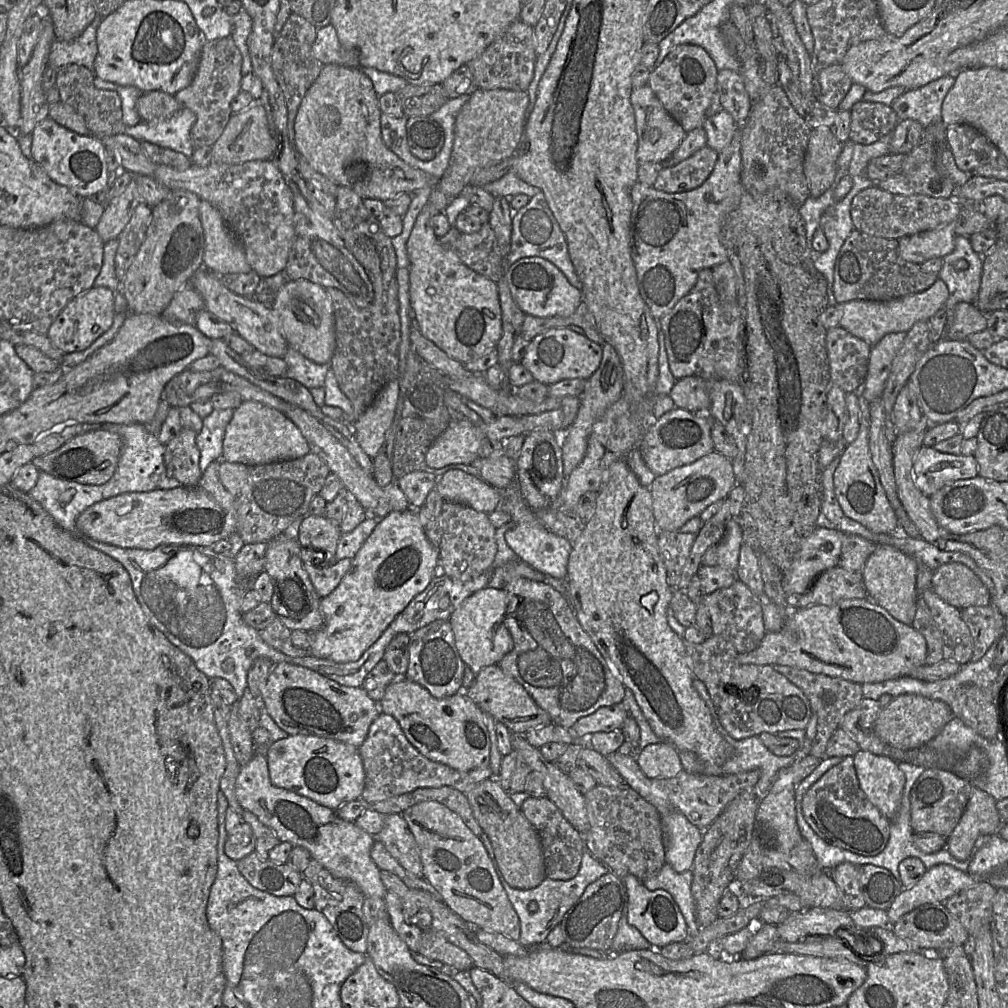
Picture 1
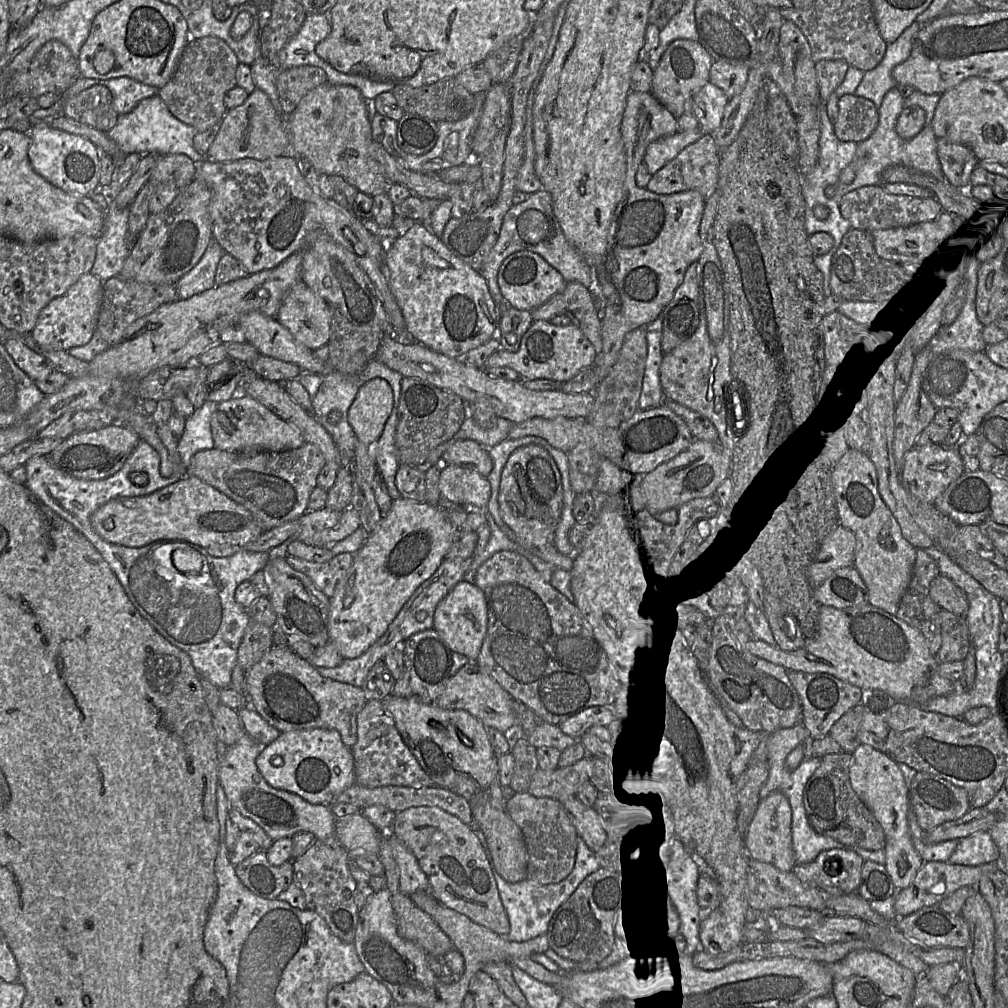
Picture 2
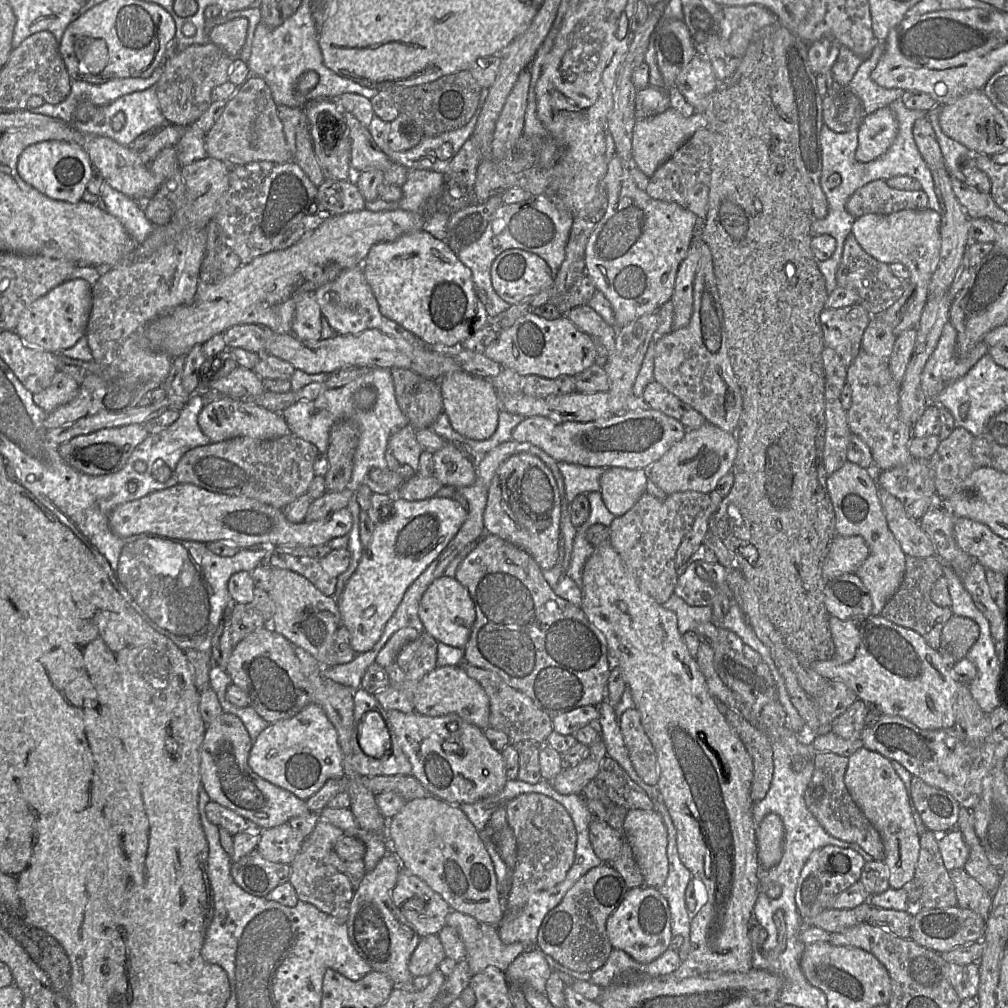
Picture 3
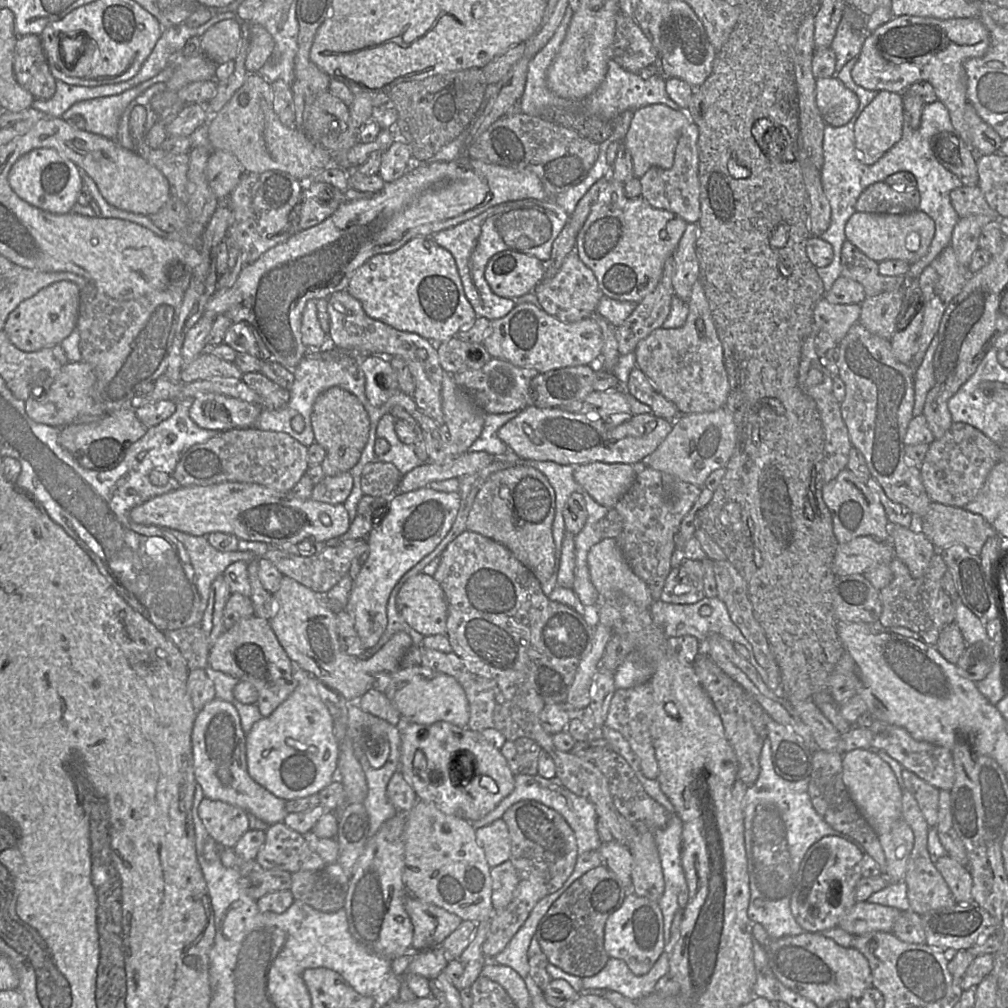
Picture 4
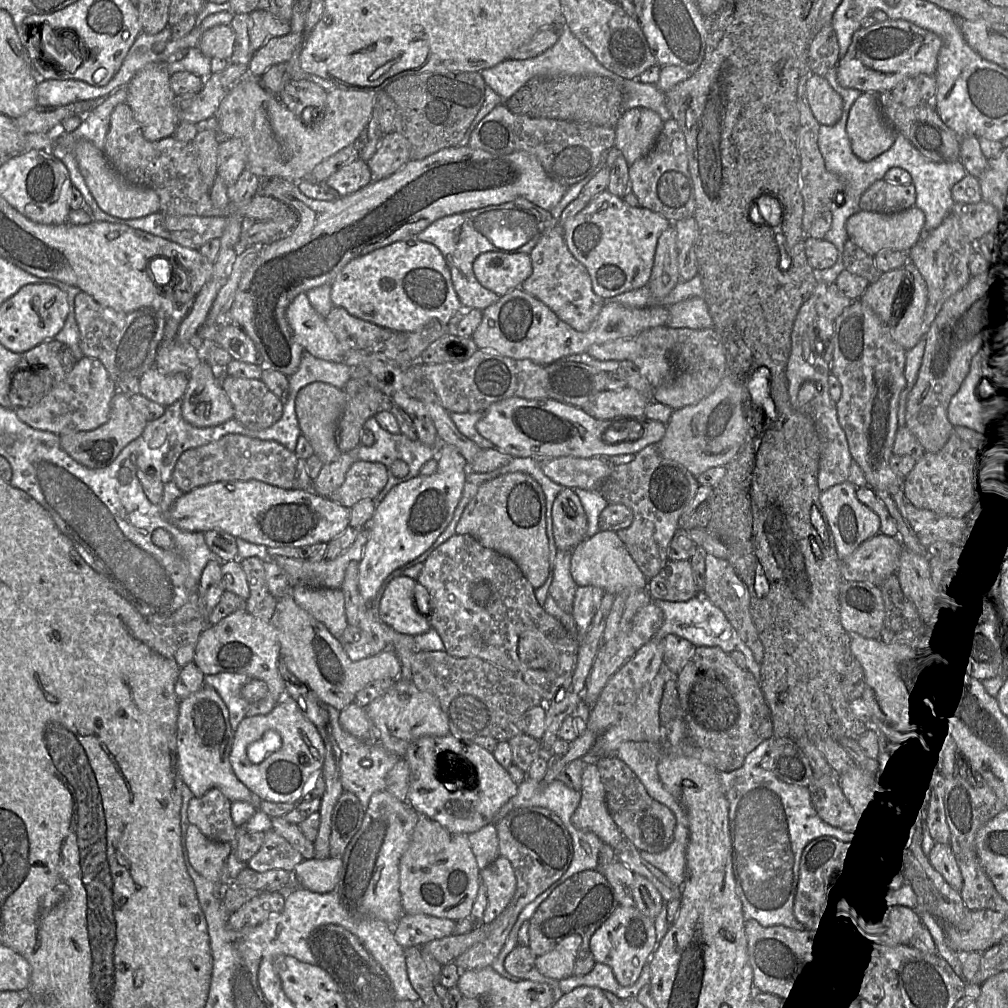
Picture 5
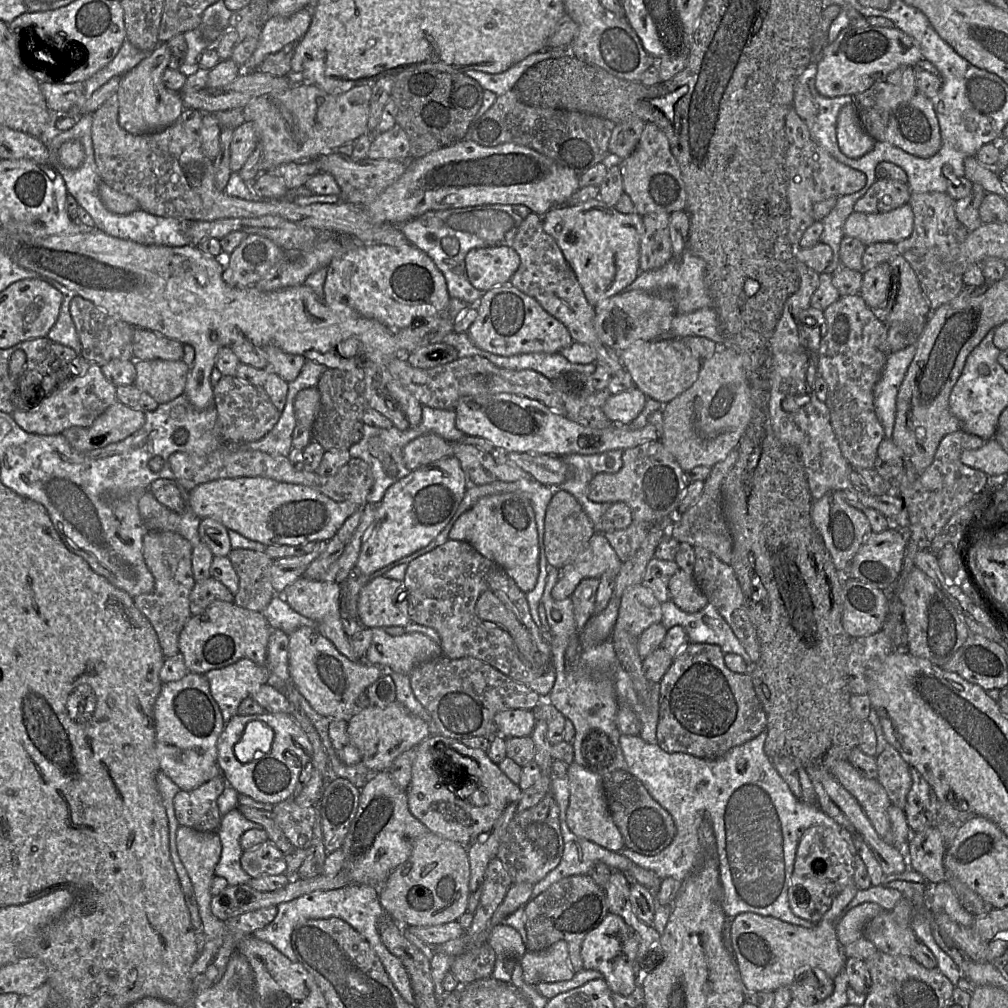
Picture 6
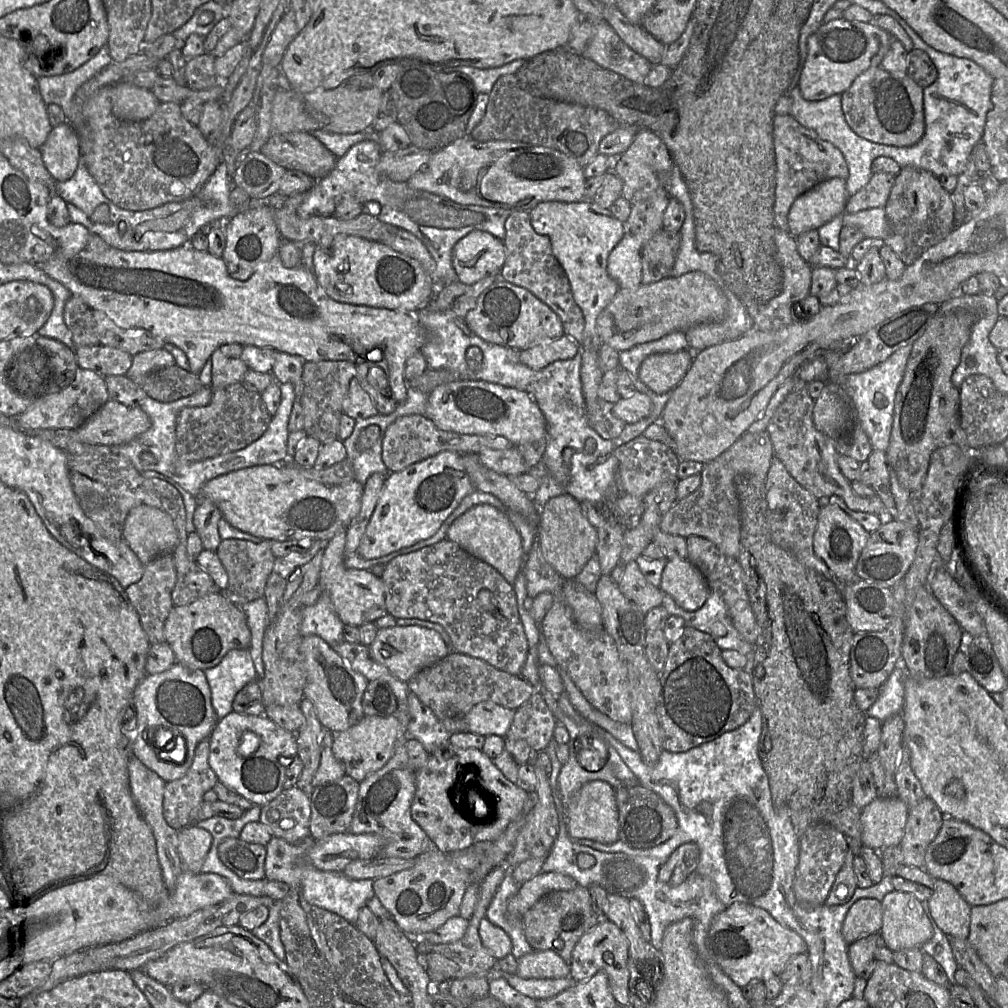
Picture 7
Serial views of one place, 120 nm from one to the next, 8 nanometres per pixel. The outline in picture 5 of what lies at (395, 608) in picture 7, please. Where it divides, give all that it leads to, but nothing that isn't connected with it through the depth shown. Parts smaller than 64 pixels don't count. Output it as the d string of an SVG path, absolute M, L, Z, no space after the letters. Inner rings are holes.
M455 534L438 546L423 562L423 568L416 578L429 593L430 613L427 619L440 635L445 652L457 658L477 657L505 670L518 672L523 680L535 690L546 704L555 699L558 691L573 676L581 641L571 614L561 617L548 614L535 597L535 588L509 556L482 546L470 535ZM543 635L557 654L557 664L552 670L533 669L521 662L518 655L520 636Z

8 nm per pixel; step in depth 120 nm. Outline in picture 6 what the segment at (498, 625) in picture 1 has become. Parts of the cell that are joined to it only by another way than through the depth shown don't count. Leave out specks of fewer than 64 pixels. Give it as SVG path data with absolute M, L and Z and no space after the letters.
M377 576L360 590L357 617L363 627L405 627L411 622L407 616L406 602L396 602L397 589L402 581Z

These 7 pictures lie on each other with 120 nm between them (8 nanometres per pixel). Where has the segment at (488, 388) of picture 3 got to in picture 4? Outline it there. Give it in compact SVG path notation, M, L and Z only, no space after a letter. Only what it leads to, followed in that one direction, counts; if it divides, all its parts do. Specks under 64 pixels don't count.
M445 371L442 379L442 411L450 441L456 446L458 454L466 453L480 436L486 413L455 383L452 374Z

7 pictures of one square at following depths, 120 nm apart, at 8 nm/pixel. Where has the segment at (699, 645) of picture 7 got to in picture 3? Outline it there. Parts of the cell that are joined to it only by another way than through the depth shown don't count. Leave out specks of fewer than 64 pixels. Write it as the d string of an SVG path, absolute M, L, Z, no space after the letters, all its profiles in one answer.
M724 704L721 710L730 727L745 745L753 762L751 798L759 802L767 794L773 774L773 751L768 736Z

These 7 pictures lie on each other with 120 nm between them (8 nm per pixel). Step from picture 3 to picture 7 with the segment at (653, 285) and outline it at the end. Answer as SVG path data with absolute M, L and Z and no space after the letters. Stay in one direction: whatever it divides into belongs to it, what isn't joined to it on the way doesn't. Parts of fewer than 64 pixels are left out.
M591 199L571 203L541 202L529 214L533 229L550 238L552 252L564 268L573 298L583 313L585 326L579 346L582 357L580 378L586 413L597 399L603 375L598 358L602 341L597 332L596 320L620 289L607 272L608 257L627 232L626 224L615 218L610 209L600 207Z

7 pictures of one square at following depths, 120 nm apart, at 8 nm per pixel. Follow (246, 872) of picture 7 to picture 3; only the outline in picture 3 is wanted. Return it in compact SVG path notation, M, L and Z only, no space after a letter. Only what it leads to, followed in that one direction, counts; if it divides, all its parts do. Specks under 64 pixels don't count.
M284 823L262 830L256 850L270 862L291 865L304 841L305 838L298 831Z

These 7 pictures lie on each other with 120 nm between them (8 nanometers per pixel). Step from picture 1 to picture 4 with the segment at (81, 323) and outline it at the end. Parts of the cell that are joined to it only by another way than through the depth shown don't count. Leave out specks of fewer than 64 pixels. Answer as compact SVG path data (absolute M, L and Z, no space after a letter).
M55 282L22 301L7 317L3 330L24 352L61 344L76 329L81 289L73 282Z

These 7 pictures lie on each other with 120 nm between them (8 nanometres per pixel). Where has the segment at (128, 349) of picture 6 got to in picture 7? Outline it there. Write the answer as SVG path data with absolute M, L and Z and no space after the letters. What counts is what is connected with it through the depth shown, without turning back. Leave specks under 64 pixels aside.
M71 295L64 307L64 321L72 333L75 347L98 345L93 310Z

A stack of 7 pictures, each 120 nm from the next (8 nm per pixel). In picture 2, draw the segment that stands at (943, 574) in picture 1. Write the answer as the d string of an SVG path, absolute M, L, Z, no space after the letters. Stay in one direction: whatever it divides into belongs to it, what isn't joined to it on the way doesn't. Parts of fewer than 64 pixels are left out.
M938 575L930 584L931 599L941 608L959 616L965 616L968 601L965 593L952 580Z

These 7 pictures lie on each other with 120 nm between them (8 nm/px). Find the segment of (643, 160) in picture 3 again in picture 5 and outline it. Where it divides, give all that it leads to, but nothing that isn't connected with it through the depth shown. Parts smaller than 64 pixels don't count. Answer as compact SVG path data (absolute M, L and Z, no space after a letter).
M644 107L626 110L615 126L614 146L630 166L655 146L664 126L658 113Z

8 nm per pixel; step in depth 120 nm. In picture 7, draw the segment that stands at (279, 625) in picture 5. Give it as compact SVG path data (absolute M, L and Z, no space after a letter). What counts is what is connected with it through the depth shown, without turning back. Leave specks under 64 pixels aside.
M317 635L303 637L300 652L306 668L303 696L312 702L323 728L335 733L345 731L357 724L365 716L362 710L362 698L369 681L362 674L353 670L327 642Z

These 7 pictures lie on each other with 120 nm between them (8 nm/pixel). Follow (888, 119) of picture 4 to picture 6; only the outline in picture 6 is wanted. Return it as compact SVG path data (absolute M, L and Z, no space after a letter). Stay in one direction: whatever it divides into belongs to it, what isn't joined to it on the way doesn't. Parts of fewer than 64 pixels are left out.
M854 103L845 105L837 119L839 148L849 158L860 158L871 151L876 141L864 130Z

